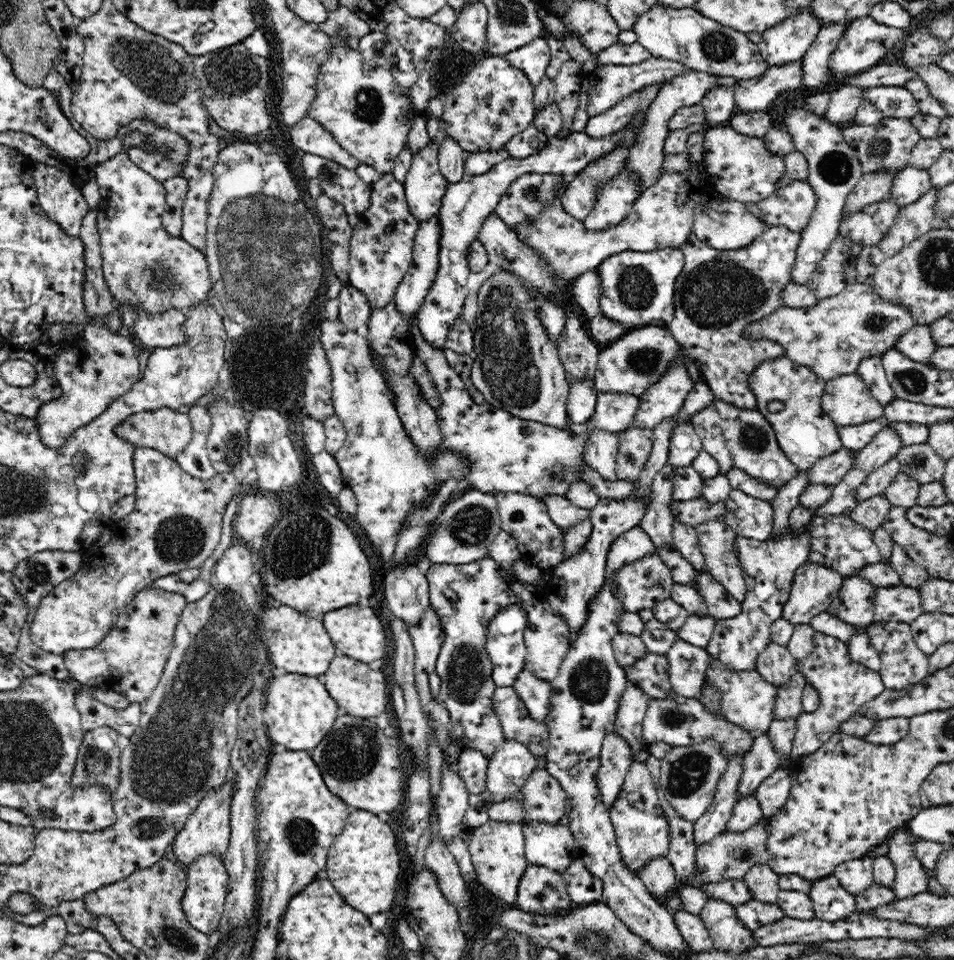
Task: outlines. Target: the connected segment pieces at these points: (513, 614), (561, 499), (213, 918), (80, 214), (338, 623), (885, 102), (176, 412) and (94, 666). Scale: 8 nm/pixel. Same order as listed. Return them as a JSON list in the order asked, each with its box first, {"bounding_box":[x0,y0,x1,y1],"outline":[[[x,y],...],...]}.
[{"bounding_box":[485,603,528,687],"outline":[[[516,603],[500,609],[488,623],[485,649],[492,661],[492,678],[497,687],[513,686],[518,674],[525,669],[527,648],[523,639],[528,621],[524,609]]]},{"bounding_box":[544,495,590,534],"outline":[[[551,495],[544,499],[544,502],[550,519],[563,534],[566,534],[571,527],[585,522],[590,517],[590,510],[579,508],[578,505],[574,505],[564,496]]]},{"bounding_box":[181,854,229,935],"outline":[[[202,854],[192,864],[188,865],[187,887],[181,900],[182,910],[186,915],[186,920],[194,929],[211,935],[217,932],[224,914],[224,904],[226,904],[229,874],[224,866],[222,856],[213,854]]]},{"bounding_box":[33,163,100,236],"outline":[[[34,163],[33,177],[34,184],[37,190],[37,197],[41,206],[41,209],[56,223],[60,225],[60,228],[68,235],[79,236],[80,229],[84,220],[84,217],[90,210],[95,209],[100,200],[99,186],[96,181],[86,184],[84,188],[78,188],[70,178],[69,174],[58,170],[56,167],[50,166],[44,163]]]},{"bounding_box":[323,606,386,664],"outline":[[[348,606],[327,612],[323,625],[331,636],[338,653],[370,664],[374,660],[382,660],[386,654],[386,627],[380,623],[376,612],[369,606]]]},{"bounding_box":[862,86,920,120],"outline":[[[875,86],[865,89],[862,95],[868,98],[886,118],[911,120],[920,113],[914,95],[906,87]]]},{"bounding_box":[113,408,193,459],"outline":[[[158,408],[148,412],[137,412],[128,416],[113,430],[118,438],[125,440],[128,449],[152,448],[160,450],[160,453],[177,459],[180,452],[188,447],[192,438],[193,428],[189,415],[183,409]]]},{"bounding_box":[61,587,187,703],"outline":[[[148,587],[138,592],[134,600],[120,612],[115,627],[94,648],[64,651],[61,655],[68,669],[69,676],[85,686],[95,686],[102,690],[113,690],[123,694],[128,702],[143,703],[156,688],[163,675],[163,668],[174,644],[174,631],[180,613],[187,605],[187,600],[180,593],[165,592],[162,589]]]}]

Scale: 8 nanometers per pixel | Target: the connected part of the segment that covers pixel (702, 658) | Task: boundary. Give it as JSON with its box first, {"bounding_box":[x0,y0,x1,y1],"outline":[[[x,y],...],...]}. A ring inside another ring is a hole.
{"bounding_box":[666,638,710,698],"outline":[[[677,638],[666,655],[671,690],[684,698],[697,698],[710,666],[707,650]]]}

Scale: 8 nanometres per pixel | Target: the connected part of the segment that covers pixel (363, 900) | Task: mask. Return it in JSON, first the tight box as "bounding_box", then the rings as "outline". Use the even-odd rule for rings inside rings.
{"bounding_box":[325,810,400,917],"outline":[[[351,810],[345,828],[338,835],[330,850],[328,851],[327,863],[325,866],[328,880],[334,885],[339,895],[358,912],[365,914],[367,917],[372,914],[386,913],[396,898],[396,887],[398,876],[400,876],[400,854],[396,847],[396,834],[388,823],[378,819],[376,814],[366,812],[365,810]]]}

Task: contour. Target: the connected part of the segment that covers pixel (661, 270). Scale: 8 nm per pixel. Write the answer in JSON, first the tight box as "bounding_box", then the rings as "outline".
{"bounding_box":[597,247,684,329],"outline":[[[671,247],[651,252],[625,251],[605,258],[597,267],[601,280],[601,313],[608,320],[632,326],[632,329],[661,324],[662,312],[673,304],[674,283],[683,269],[684,259],[681,249]]]}

